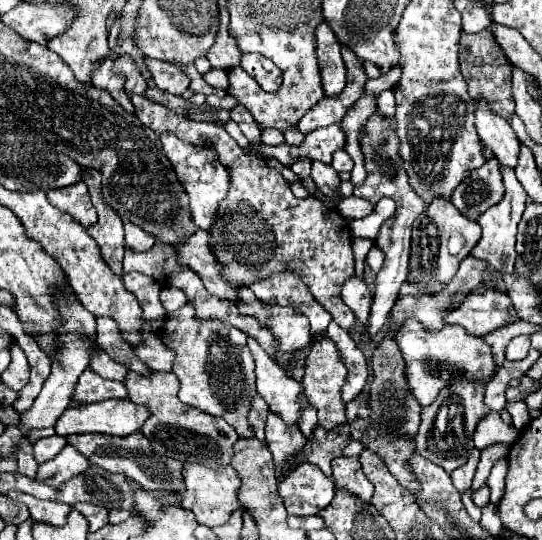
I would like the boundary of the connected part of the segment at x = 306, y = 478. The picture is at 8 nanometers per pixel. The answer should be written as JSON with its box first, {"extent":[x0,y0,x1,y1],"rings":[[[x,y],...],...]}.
{"extent":[280,464,334,514],"rings":[[[302,464],[288,480],[280,482],[280,496],[290,514],[318,514],[332,502],[334,484],[314,464]]]}

